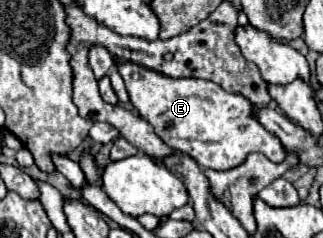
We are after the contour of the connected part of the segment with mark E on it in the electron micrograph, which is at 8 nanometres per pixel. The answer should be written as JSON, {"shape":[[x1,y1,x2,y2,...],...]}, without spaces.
{"shape":[[116,63,118,73,122,75,126,89,130,93,130,101,132,105,138,109,140,117,144,117,152,127,154,133,172,149,190,155,200,167,204,169,216,169,216,171,226,171,232,169,236,165,240,165,248,153,260,151,264,153,270,161,282,161,286,157,286,149,280,143,278,137,274,137,272,133,268,133,254,117,252,117,252,103,236,93,228,93,224,89,220,89,220,85,216,85,214,81,204,81,204,79,196,79,196,77,180,77,180,79,172,79,166,77,158,71,146,69,138,63]]}

